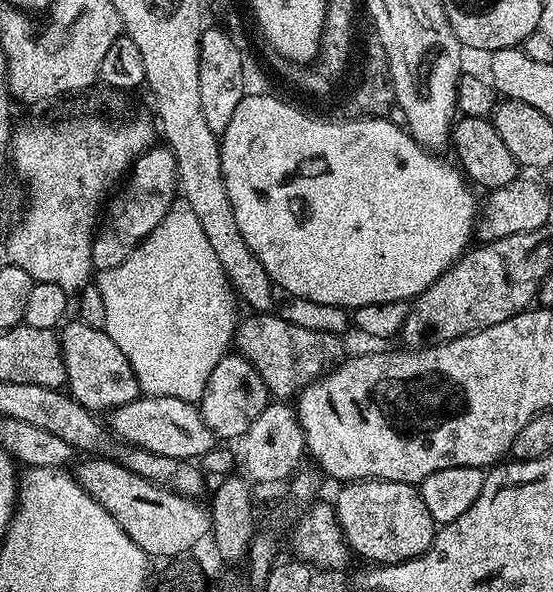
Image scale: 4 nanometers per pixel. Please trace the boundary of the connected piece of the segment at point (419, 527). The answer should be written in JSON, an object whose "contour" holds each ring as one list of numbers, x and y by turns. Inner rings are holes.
{"contour":[[366,478,362,482,343,483,339,489,336,502,334,501,336,522,342,528,349,551,353,555,361,554,362,557,369,558,369,563,372,564,393,566,425,554,432,547,438,524,430,516,430,508,426,508,419,489,413,483]]}

